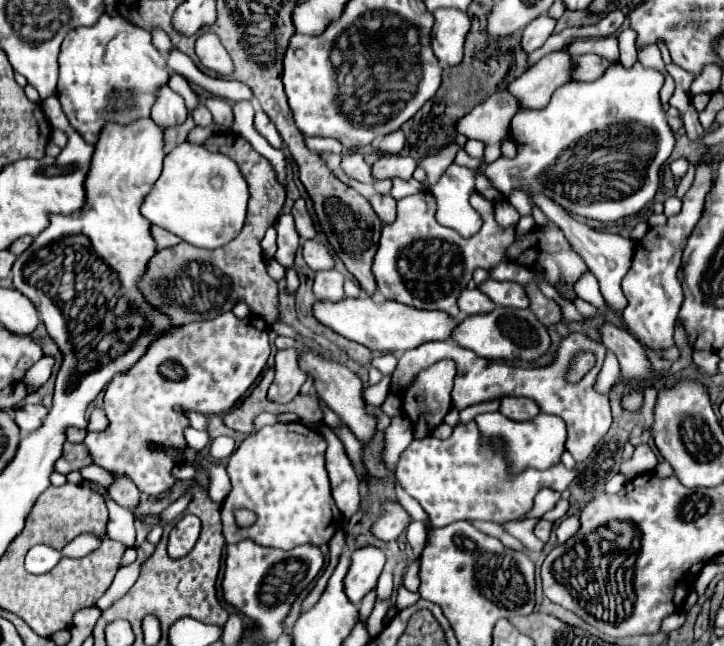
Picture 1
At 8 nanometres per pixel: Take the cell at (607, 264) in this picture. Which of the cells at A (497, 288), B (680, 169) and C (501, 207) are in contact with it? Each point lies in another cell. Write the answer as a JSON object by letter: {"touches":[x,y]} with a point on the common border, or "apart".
{"A":"apart","B":"apart","C":"apart"}

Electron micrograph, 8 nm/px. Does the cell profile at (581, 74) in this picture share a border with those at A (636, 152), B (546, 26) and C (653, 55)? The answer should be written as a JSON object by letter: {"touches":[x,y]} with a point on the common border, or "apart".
{"A":{"touches":[595,78]},"B":"apart","C":"apart"}

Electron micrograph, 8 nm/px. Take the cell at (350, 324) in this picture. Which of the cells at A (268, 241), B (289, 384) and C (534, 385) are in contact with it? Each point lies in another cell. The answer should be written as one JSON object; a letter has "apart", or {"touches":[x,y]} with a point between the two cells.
{"A":"apart","B":"apart","C":{"touches":[425,342]}}

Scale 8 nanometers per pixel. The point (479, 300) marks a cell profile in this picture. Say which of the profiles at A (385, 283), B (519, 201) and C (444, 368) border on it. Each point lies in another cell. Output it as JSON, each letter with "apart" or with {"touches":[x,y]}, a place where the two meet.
{"A":{"touches":[457,301]},"B":"apart","C":"apart"}

